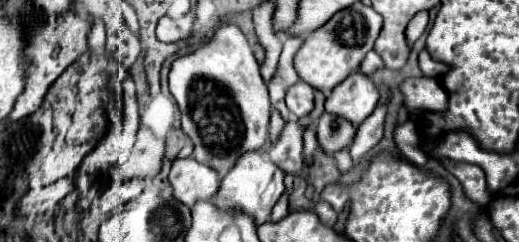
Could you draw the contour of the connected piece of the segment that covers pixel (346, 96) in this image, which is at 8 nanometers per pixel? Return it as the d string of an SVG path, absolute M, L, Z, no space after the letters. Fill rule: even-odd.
M354 72L340 82L326 98L326 112L346 118L358 126L376 108L380 94L368 76Z

